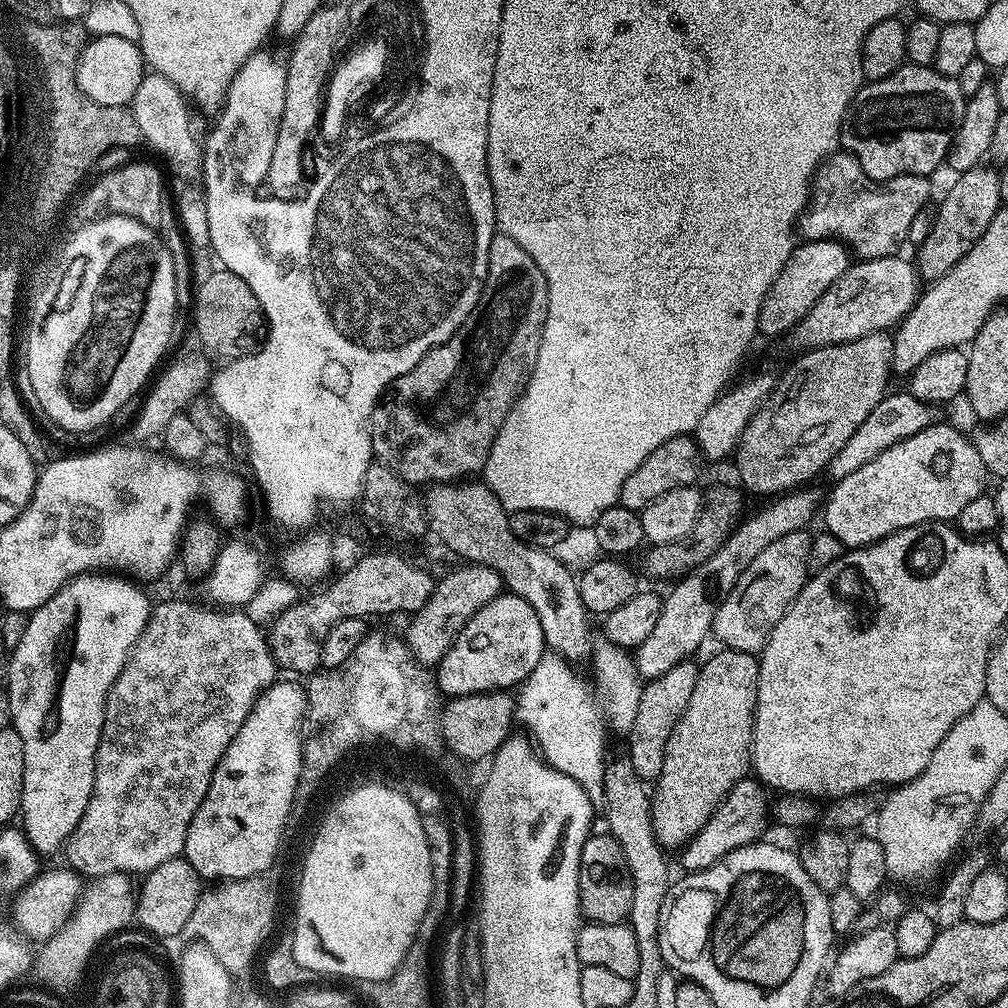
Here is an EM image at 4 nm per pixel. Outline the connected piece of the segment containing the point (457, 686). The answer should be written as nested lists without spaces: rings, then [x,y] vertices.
[[[501,594],[486,602],[486,606],[466,622],[450,650],[440,659],[434,675],[439,691],[448,698],[512,690],[523,684],[545,654],[542,622],[538,622],[538,614],[534,614],[530,602]]]

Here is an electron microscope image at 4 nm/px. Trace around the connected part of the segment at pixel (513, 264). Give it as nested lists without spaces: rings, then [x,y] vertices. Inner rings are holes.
[[[503,234],[493,236],[480,303],[449,340],[430,349],[416,363],[414,370],[389,384],[372,411],[373,457],[413,486],[456,484],[475,477],[472,476],[475,472],[476,475],[483,473],[490,446],[494,446],[494,438],[498,438],[498,430],[532,377],[547,309],[548,287],[542,270],[538,270],[538,262],[534,262],[514,238]]]

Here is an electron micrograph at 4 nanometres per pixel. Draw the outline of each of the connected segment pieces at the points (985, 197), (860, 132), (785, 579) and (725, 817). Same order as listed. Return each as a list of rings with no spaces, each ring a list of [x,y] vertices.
[[[977,166],[959,173],[955,179],[956,181],[949,186],[948,193],[945,194],[944,201],[940,204],[940,209],[935,209],[932,217],[932,229],[926,238],[926,242],[918,245],[917,252],[920,253],[914,256],[921,277],[928,282],[945,276],[972,249],[974,242],[978,242],[978,238],[982,238],[982,234],[986,234],[986,226],[990,226],[990,222],[996,217],[996,213],[1002,207],[1000,198],[1000,173],[995,167]]]
[[[905,62],[894,74],[865,83],[858,89],[840,123],[839,147],[852,153],[872,180],[928,176],[939,164],[945,163],[948,147],[952,145],[958,126],[962,126],[965,99],[955,78],[943,76],[932,66],[923,68]]]
[[[807,531],[785,534],[783,538],[778,538],[778,542],[773,542],[771,546],[766,546],[750,566],[738,578],[738,582],[729,592],[724,593],[722,599],[717,603],[714,622],[712,623],[711,635],[717,636],[721,640],[724,648],[733,648],[736,652],[750,652],[759,654],[768,647],[768,636],[778,626],[778,622],[786,614],[786,610],[796,601],[798,594],[804,589],[810,575],[806,557],[810,554],[810,542],[812,536]]]
[[[745,778],[739,780],[736,785],[726,794],[726,798],[710,814],[706,826],[694,834],[694,838],[688,841],[683,848],[679,849],[680,864],[685,873],[701,872],[714,862],[726,858],[734,850],[738,850],[747,844],[757,843],[764,832],[764,827],[770,824],[770,800],[766,795],[766,789],[759,780]]]

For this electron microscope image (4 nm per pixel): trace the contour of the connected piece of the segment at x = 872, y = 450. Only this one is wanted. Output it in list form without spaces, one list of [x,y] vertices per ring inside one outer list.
[[[900,390],[898,394],[892,392],[885,395],[878,406],[866,416],[866,421],[862,422],[858,430],[850,436],[846,445],[842,446],[842,449],[838,450],[838,453],[831,459],[825,468],[825,475],[829,476],[829,481],[835,482],[861,469],[866,462],[882,454],[883,450],[888,450],[890,446],[896,445],[899,441],[913,437],[922,429],[928,428],[934,420],[931,412],[933,411],[929,405],[918,402],[906,390]]]

